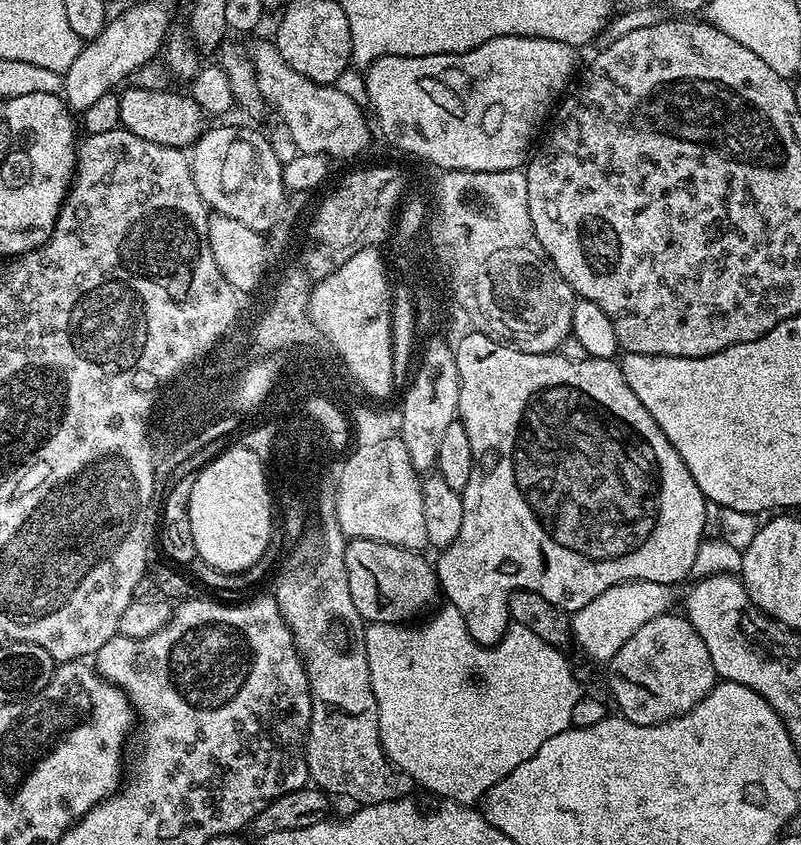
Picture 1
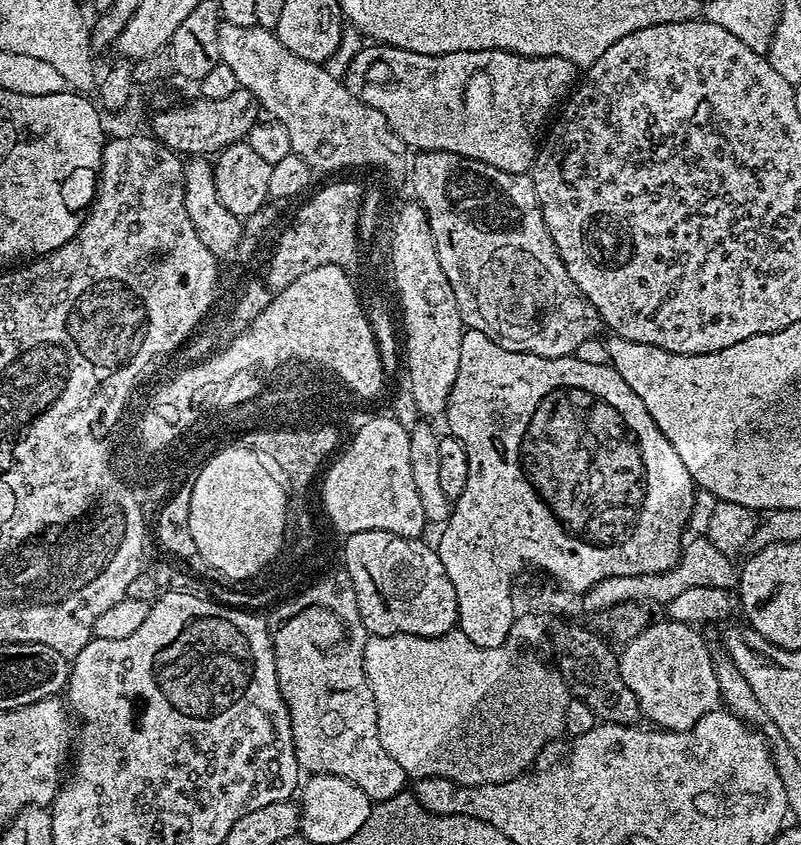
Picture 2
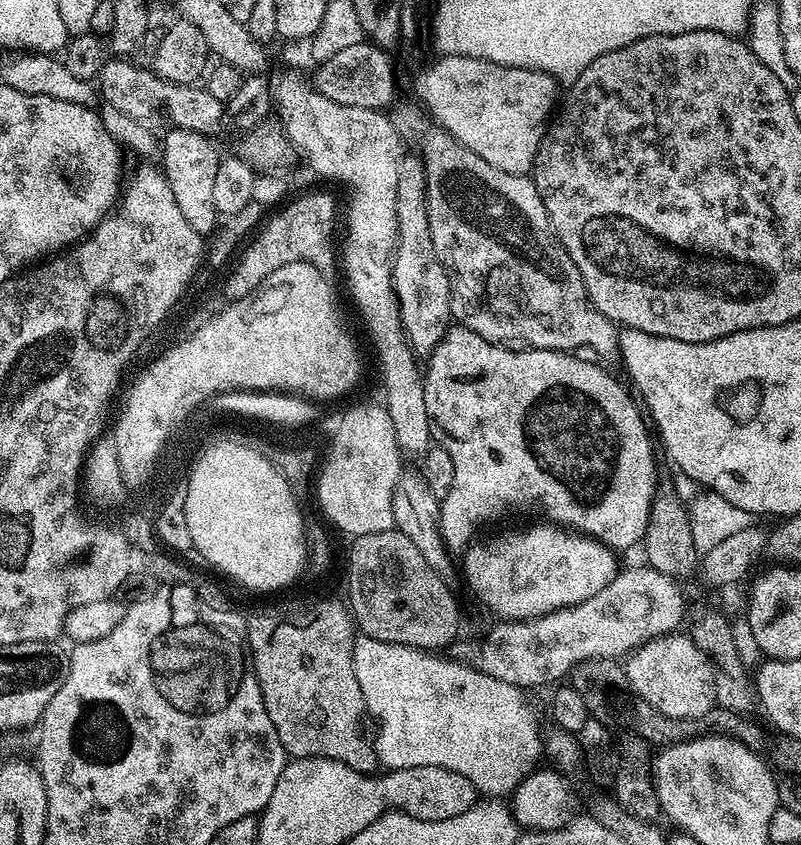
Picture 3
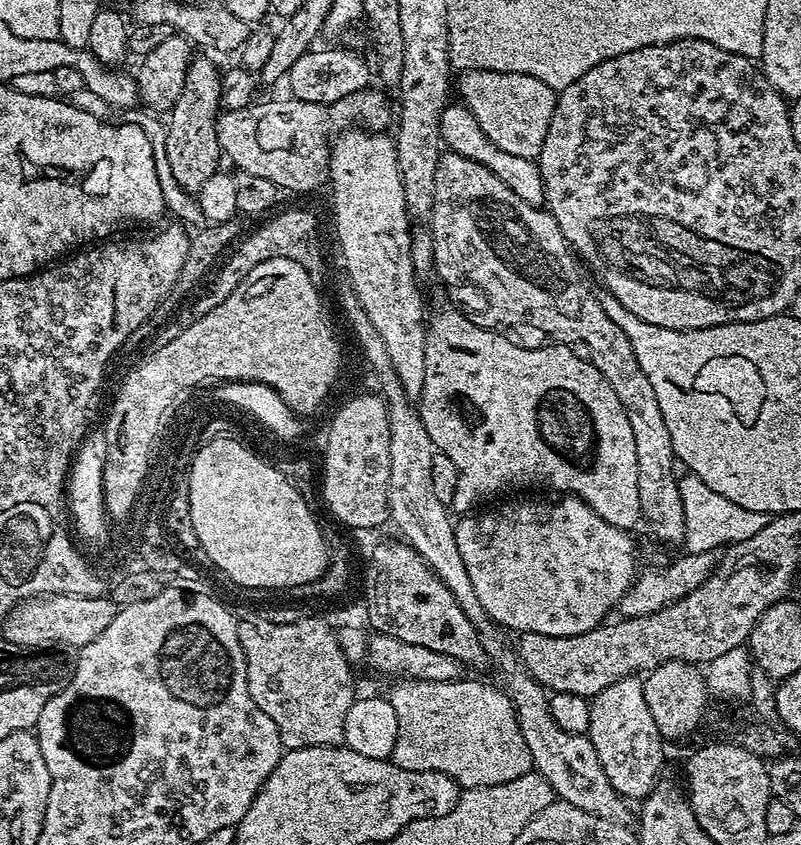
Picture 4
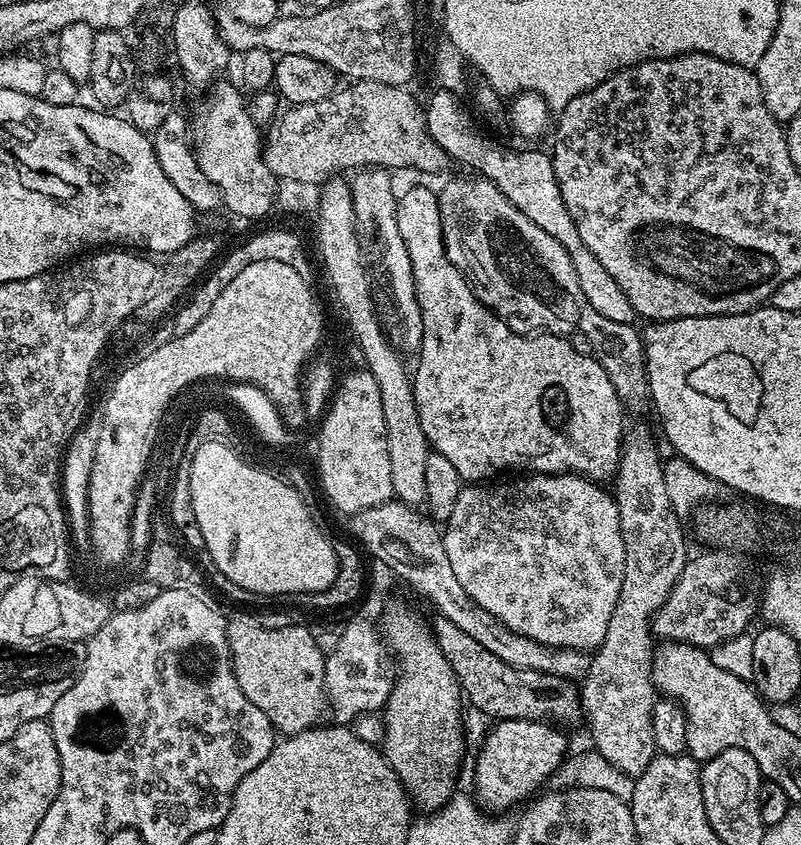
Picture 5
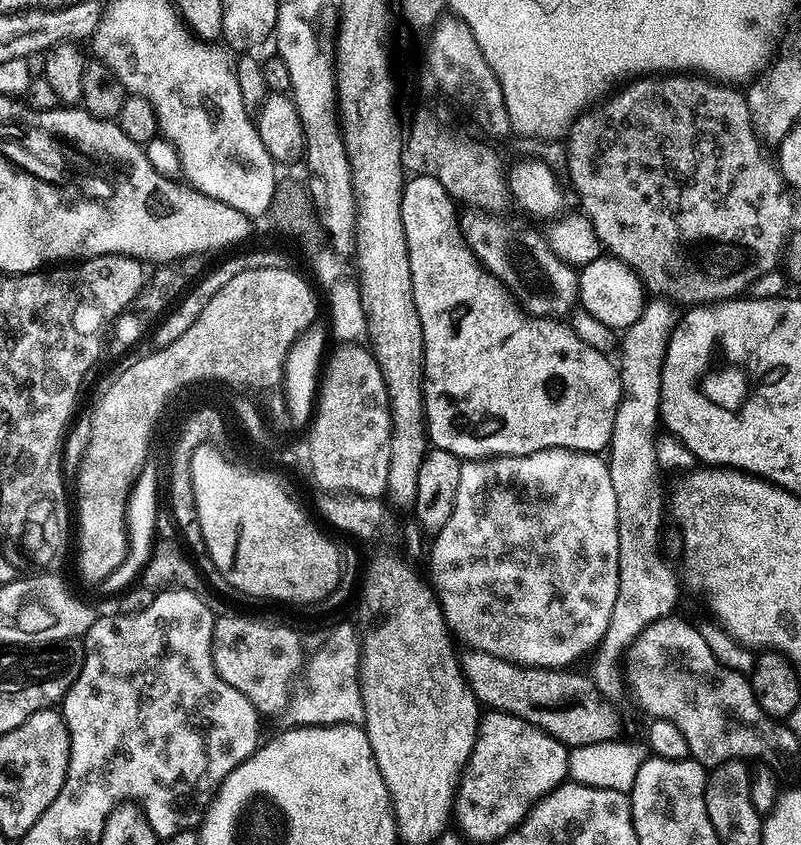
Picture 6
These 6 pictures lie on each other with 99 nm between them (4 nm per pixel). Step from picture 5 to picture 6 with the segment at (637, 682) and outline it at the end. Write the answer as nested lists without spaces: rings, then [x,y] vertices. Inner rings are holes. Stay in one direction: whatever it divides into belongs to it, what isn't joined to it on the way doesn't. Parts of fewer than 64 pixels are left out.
[[[652,299],[645,303],[644,312],[622,332],[618,340],[620,405],[614,418],[612,442],[606,452],[610,483],[614,485],[614,498],[618,506],[618,598],[614,602],[614,614],[610,614],[610,626],[595,649],[596,661],[590,669],[592,680],[605,698],[616,698],[620,688],[622,692],[618,665],[634,638],[642,634],[650,622],[673,615],[682,593],[677,575],[675,578],[660,554],[662,508],[656,478],[656,424],[658,428],[662,366],[668,343],[678,323],[678,311],[671,299]]]

